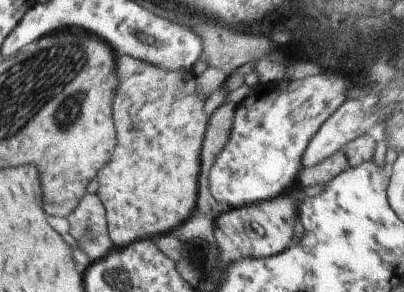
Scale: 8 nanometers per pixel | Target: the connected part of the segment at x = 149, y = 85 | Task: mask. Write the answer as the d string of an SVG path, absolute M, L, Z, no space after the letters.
M121 55L117 59L117 93L113 101L113 121L117 129L117 147L111 161L97 173L99 197L105 205L109 237L114 249L120 249L144 239L169 235L185 223L197 203L201 147L207 129L205 95L197 91L196 74L192 71L167 71L151 63Z

